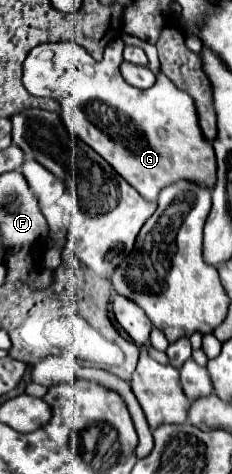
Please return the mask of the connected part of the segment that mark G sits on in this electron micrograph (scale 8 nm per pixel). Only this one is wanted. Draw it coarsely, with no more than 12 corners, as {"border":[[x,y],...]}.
{"border":[[124,42],[100,62],[39,44],[29,94],[145,200],[181,178],[215,184],[193,98],[159,72],[123,80]]}

